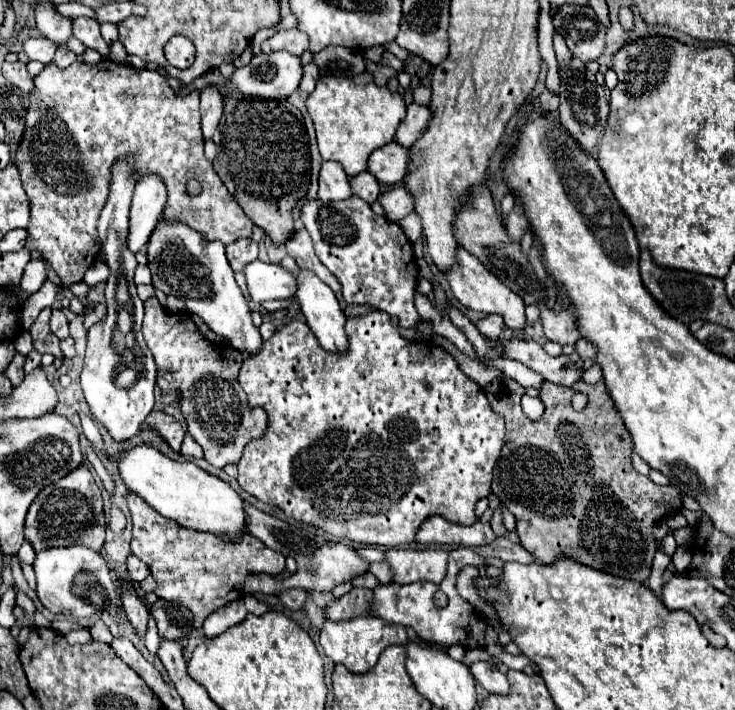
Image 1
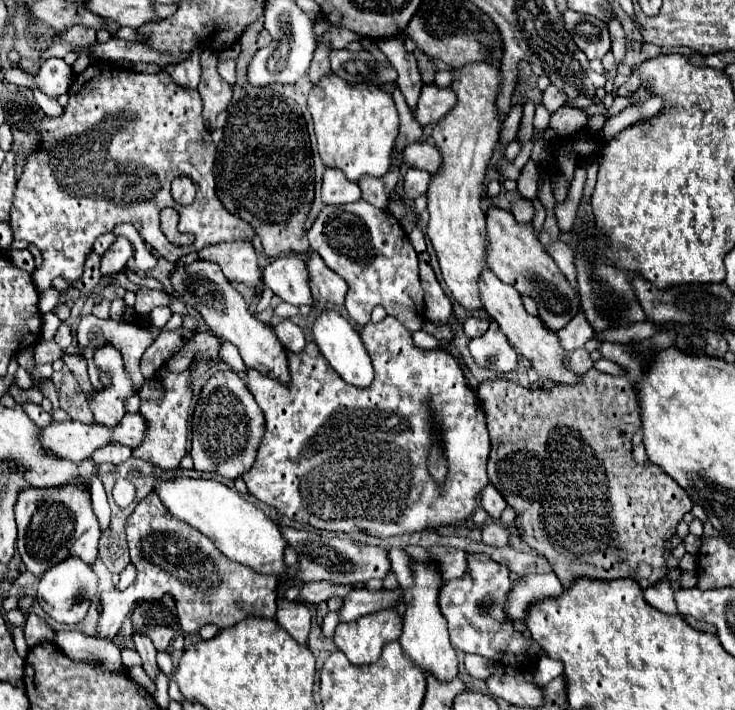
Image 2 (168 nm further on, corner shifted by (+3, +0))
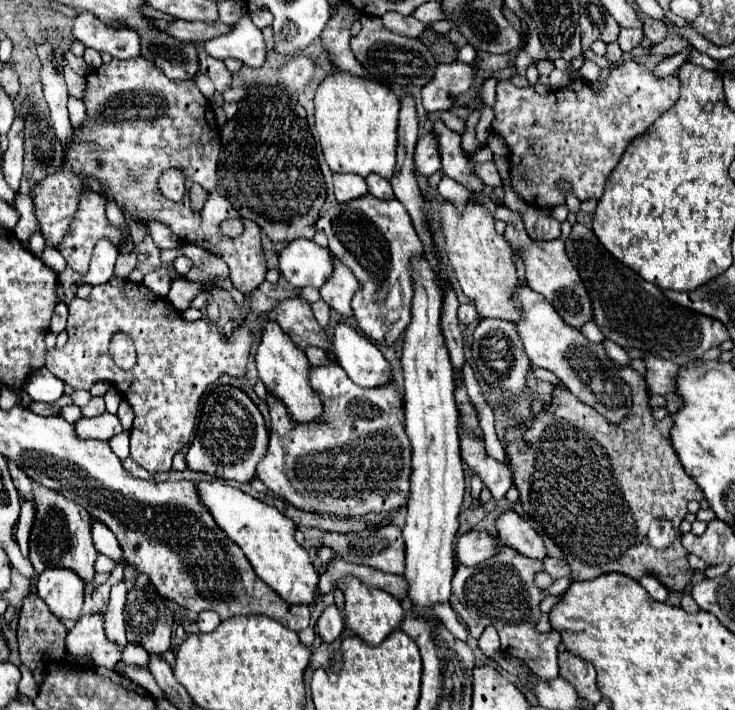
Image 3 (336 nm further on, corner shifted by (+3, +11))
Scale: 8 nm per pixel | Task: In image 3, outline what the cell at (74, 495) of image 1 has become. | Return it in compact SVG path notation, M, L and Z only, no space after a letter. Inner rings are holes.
M9 462L9 468L11 468L13 484L19 490L19 494L25 498L25 502L35 504L35 522L33 522L31 536L29 536L29 560L35 572L63 566L63 568L71 568L73 572L77 572L85 582L91 582L91 578L95 576L93 566L97 558L97 550L91 538L91 528L93 528L91 514L77 502L61 496L61 492L35 484L35 480L19 472L15 464Z

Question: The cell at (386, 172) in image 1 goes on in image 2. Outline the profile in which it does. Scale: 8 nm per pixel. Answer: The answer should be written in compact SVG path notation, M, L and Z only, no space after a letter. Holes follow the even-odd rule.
M415 141L405 147L403 161L409 163L409 167L421 167L425 171L431 171L431 175L435 175L435 171L439 169L439 163L441 163L441 155L433 143Z

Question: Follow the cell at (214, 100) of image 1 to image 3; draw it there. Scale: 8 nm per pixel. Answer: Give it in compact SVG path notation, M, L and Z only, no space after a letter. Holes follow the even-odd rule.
M199 52L199 70L205 76L209 76L209 80L215 84L217 92L225 92L227 88L231 88L231 78L233 76L221 60L215 60L215 58L207 56L205 52Z

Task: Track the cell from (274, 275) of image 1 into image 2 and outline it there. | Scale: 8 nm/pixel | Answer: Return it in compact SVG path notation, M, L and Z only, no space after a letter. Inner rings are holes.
M297 255L279 257L263 269L263 279L269 289L281 301L291 305L313 305L309 279L307 279L307 263Z

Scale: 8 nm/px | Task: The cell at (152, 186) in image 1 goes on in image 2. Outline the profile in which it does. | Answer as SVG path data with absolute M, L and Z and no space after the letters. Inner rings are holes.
M117 237L117 241L101 255L101 275L121 273L131 255L131 243L125 237Z

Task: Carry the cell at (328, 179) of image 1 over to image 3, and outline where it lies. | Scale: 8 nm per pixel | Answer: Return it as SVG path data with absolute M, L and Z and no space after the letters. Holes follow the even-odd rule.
M341 172L333 174L333 188L335 188L337 202L347 202L347 200L367 194L365 178L355 176L355 174L341 174Z

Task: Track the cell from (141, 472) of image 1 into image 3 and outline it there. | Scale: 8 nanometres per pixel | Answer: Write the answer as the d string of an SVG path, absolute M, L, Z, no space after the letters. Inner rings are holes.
M201 480L193 484L201 504L209 510L209 514L227 534L227 538L231 538L243 550L261 580L265 580L283 600L291 604L315 602L319 574L315 572L307 550L295 542L295 524L291 518L283 516L275 506L255 500L253 496L225 484L223 480Z

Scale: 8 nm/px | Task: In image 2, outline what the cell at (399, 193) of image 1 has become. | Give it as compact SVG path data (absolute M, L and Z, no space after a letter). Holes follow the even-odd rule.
M411 167L411 169L405 173L405 179L403 179L405 199L417 199L419 195L423 195L423 193L427 191L429 183L431 183L431 173L429 173L429 171Z

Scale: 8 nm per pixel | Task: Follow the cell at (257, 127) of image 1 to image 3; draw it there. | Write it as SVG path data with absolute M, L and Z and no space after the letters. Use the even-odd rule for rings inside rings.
M317 54L317 70L313 80L297 94L289 94L279 84L249 84L247 96L239 102L237 114L221 128L221 154L219 154L219 186L217 192L227 198L233 208L243 216L259 224L259 228L273 242L291 242L297 238L315 236L315 220L325 202L325 182L317 162L315 140L307 124L307 112L303 104L311 104L313 92L321 78L335 68L327 64L323 54Z

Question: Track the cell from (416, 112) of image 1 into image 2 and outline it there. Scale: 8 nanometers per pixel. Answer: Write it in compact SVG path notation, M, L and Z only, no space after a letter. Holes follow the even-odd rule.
M435 83L423 85L415 117L423 127L435 125L439 119L443 119L443 115L447 115L447 111L451 111L453 105L455 93L451 93L451 87L437 87Z

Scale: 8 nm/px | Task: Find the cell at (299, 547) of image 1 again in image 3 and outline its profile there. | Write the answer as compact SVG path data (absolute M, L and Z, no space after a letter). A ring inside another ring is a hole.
M389 524L385 528L377 530L363 530L363 532L323 532L321 544L331 548L335 558L341 558L345 562L353 562L353 564L365 564L371 566L375 570L387 572L387 574L401 574L403 572L403 564L405 564L405 552L403 552L403 538L401 538L401 530L395 524Z

